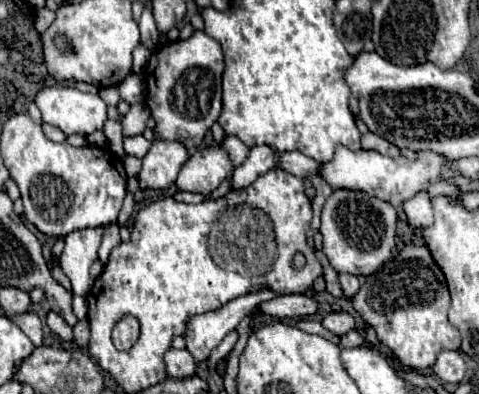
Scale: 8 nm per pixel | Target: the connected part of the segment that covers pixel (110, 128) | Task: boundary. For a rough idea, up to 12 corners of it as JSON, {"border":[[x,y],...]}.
{"border":[[105,120],[103,132],[111,152],[123,158],[121,126]]}

